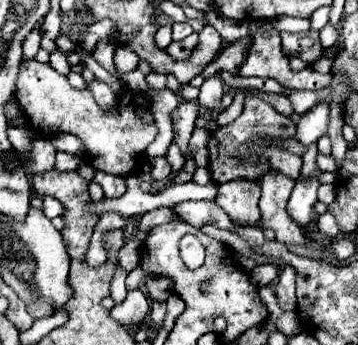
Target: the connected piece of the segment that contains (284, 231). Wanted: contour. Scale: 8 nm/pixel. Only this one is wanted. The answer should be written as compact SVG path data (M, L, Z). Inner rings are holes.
M269 172L261 178L261 220L255 224L255 228L265 230L273 228L277 232L277 240L281 242L295 242L295 244L305 244L301 228L287 216L285 204L289 200L289 194L293 190L295 182L279 172Z

